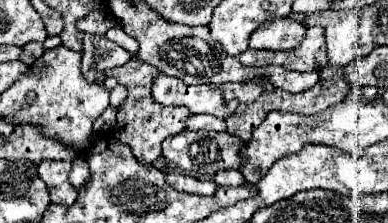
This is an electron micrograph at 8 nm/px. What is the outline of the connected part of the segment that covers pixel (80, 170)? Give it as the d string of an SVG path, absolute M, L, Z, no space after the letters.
M78 156L78 158L74 158L74 168L72 168L72 172L70 172L70 182L76 186L76 190L78 188L82 188L82 184L86 182L86 178L88 178L88 164L86 164L86 158L84 156Z

